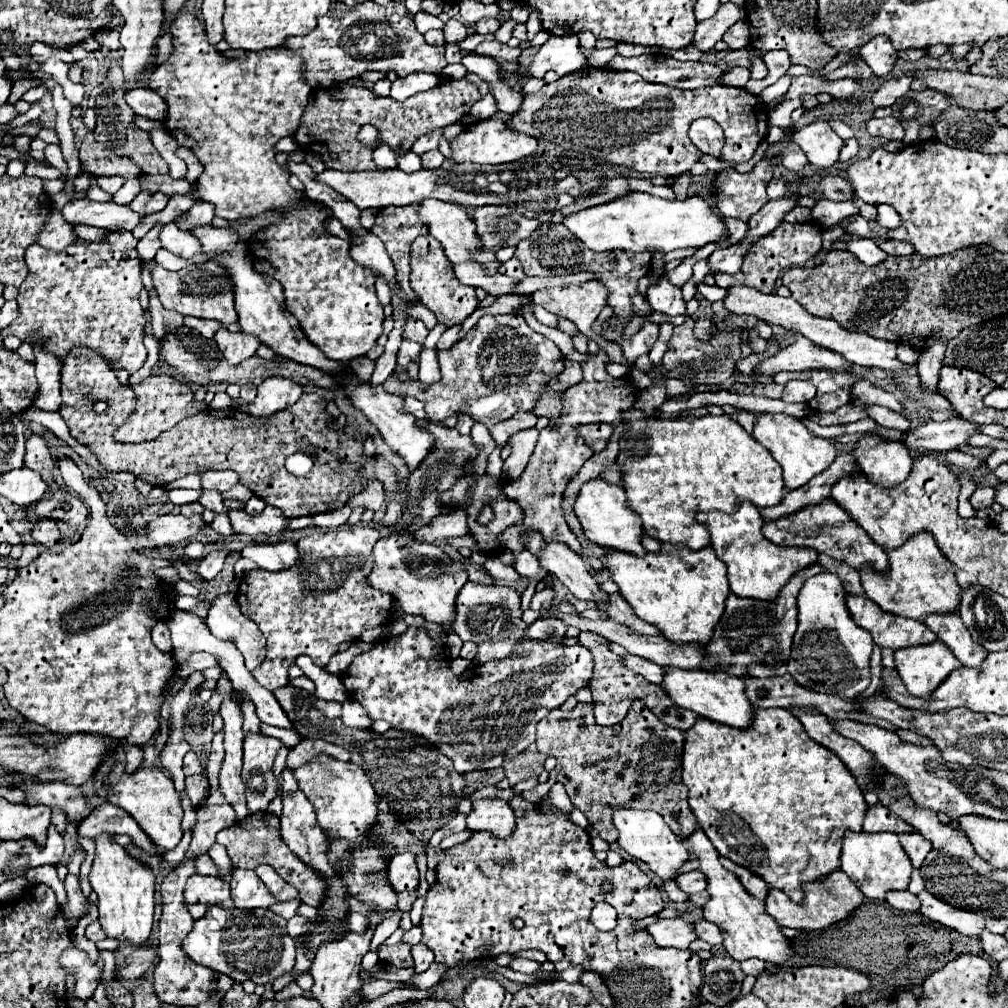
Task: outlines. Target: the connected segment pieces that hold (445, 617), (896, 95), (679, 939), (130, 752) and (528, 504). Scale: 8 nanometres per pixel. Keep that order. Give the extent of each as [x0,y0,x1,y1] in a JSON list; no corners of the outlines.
[[368,533,468,659],[872,75,912,107],[648,919,696,949],[126,745,144,771],[500,351,636,611]]

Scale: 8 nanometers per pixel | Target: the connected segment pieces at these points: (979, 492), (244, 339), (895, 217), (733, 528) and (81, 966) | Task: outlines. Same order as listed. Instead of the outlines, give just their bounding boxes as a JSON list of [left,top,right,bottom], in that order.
[[970,487,996,509],[214,329,260,365],[878,203,902,229],[696,501,818,601],[70,953,100,999]]

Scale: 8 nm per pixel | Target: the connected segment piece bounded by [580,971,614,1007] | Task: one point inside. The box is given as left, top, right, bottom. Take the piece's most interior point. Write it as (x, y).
(589, 978)

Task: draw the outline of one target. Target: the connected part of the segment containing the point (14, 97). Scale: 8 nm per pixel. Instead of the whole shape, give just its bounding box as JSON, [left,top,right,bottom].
[8,78,41,103]

